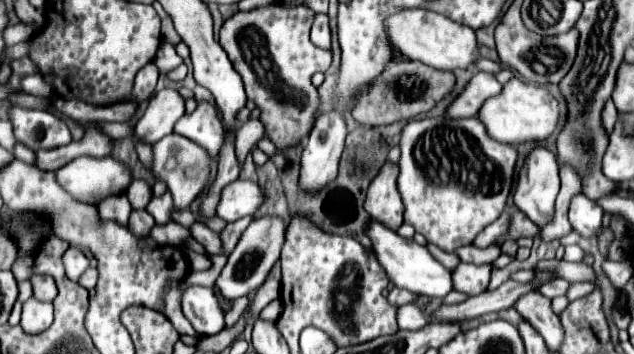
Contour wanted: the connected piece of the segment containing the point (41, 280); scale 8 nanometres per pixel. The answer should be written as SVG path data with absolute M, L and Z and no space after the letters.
M32 275L30 283L32 283L32 289L34 289L34 297L38 301L52 301L56 297L56 283L54 283L52 277Z

